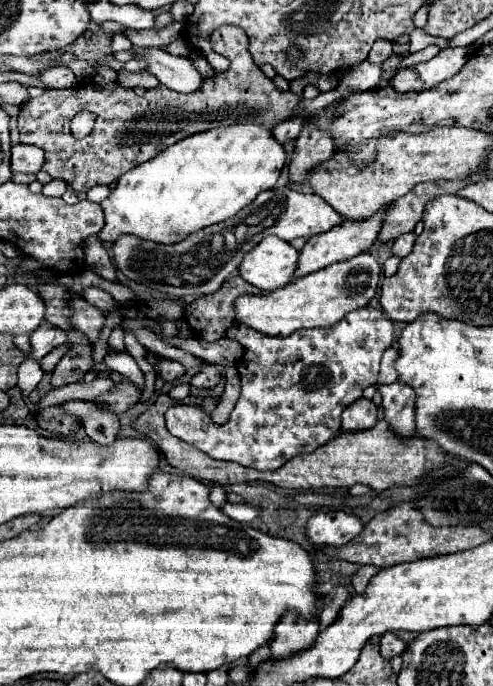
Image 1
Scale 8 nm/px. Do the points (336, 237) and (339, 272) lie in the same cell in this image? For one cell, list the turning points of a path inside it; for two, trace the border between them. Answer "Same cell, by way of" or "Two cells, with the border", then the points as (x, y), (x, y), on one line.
Two cells, with the border (295, 278), (305, 277), (310, 273), (315, 273), (320, 269), (324, 269), (324, 267), (328, 267), (328, 265), (347, 261), (360, 253), (370, 251)

